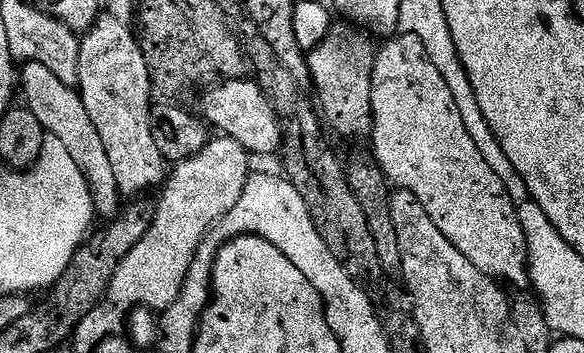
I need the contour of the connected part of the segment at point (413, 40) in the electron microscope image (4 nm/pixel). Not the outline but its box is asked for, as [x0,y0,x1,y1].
[369,34,529,289]

